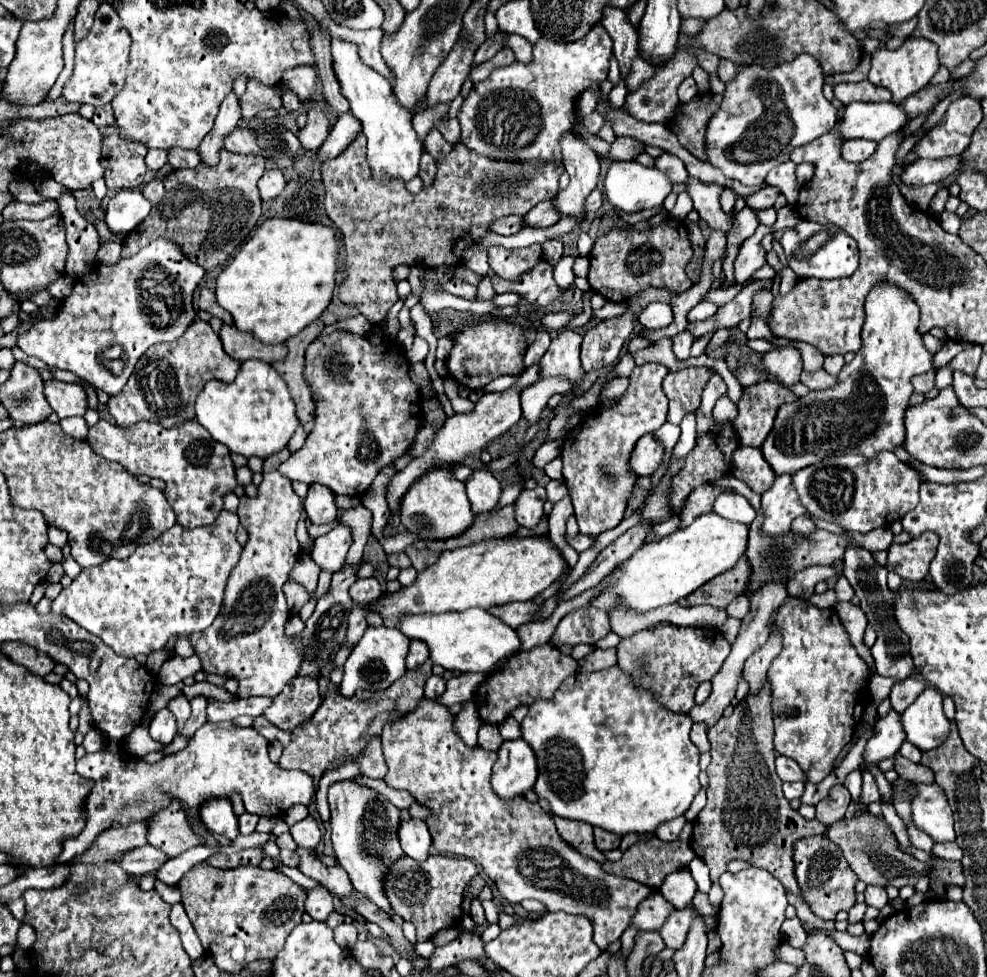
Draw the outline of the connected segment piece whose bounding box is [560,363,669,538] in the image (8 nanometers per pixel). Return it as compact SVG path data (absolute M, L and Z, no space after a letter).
M647 363L636 366L630 376L628 390L620 396L616 408L598 410L586 422L572 428L562 442L564 482L574 502L574 516L580 534L598 538L602 532L618 526L624 518L626 502L632 494L636 476L630 476L628 460L640 436L658 430L666 424L668 400L662 383L669 370L662 364Z

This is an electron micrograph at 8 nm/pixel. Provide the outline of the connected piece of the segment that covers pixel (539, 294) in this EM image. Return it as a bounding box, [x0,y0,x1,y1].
[490,260,562,308]

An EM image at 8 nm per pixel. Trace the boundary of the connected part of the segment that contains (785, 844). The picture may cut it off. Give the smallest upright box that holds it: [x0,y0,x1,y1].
[690,680,828,896]

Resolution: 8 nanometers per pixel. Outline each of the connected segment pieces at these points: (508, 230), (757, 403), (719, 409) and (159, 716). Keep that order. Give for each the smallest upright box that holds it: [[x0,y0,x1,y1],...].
[[490,216,522,236],[732,382,796,446],[714,396,736,424],[150,708,178,744]]

